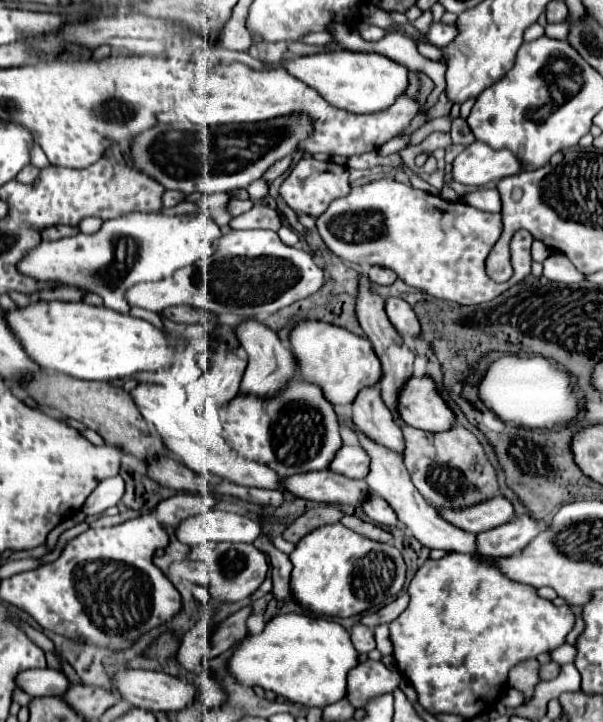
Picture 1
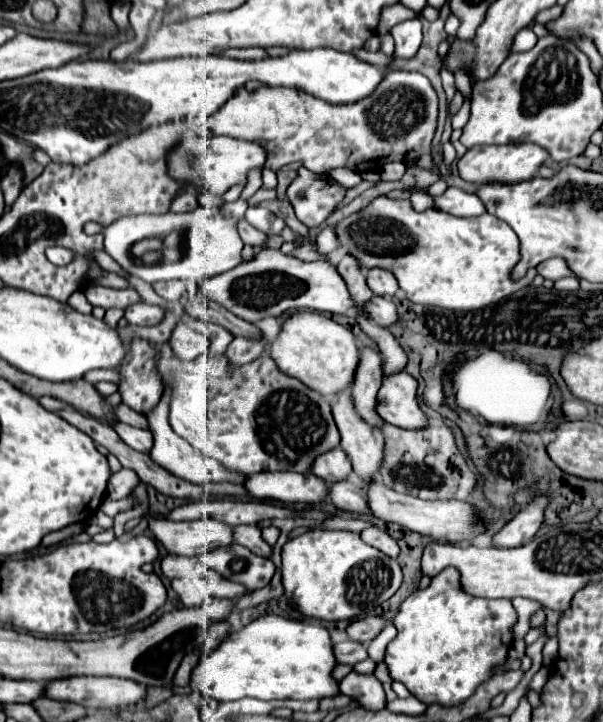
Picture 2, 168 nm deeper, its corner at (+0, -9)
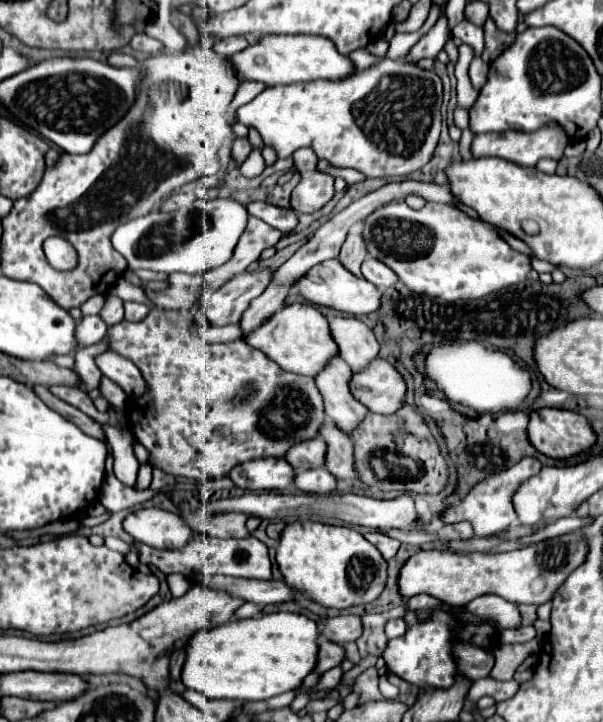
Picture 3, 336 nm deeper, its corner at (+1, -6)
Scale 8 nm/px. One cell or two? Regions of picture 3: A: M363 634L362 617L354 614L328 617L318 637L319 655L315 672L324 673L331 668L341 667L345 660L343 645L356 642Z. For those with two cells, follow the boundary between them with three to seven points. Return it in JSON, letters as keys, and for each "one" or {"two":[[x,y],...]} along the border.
{"A":{"two":[[320,635],[331,640],[342,645]]}}

